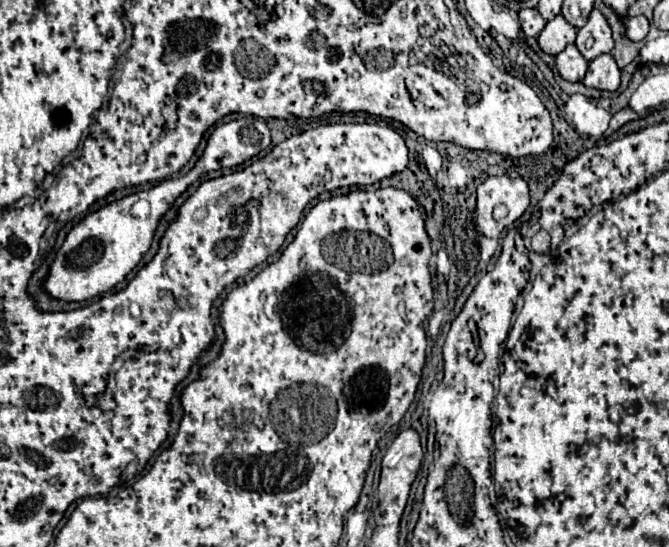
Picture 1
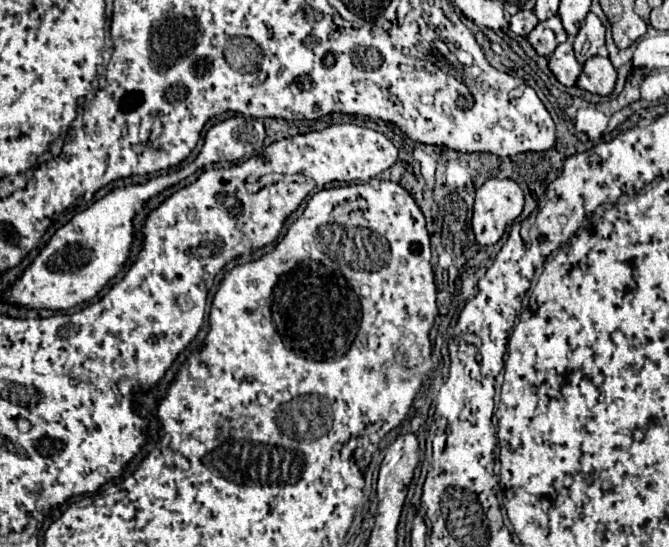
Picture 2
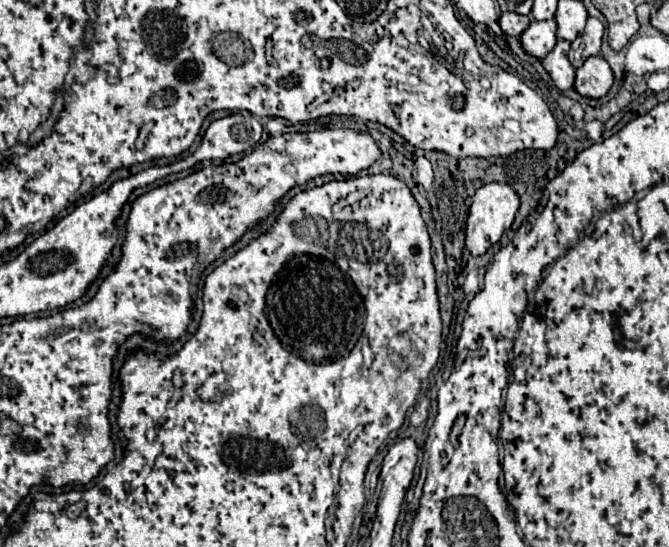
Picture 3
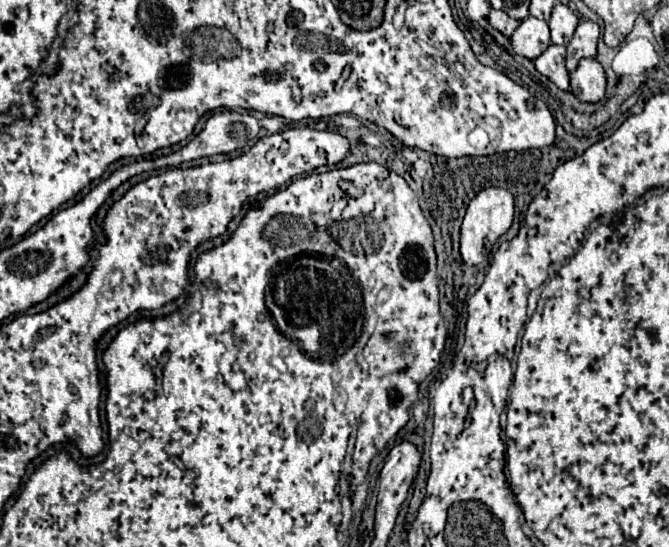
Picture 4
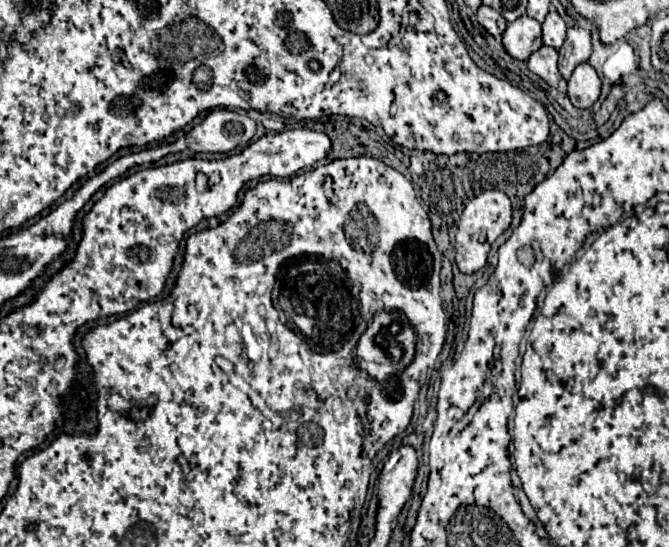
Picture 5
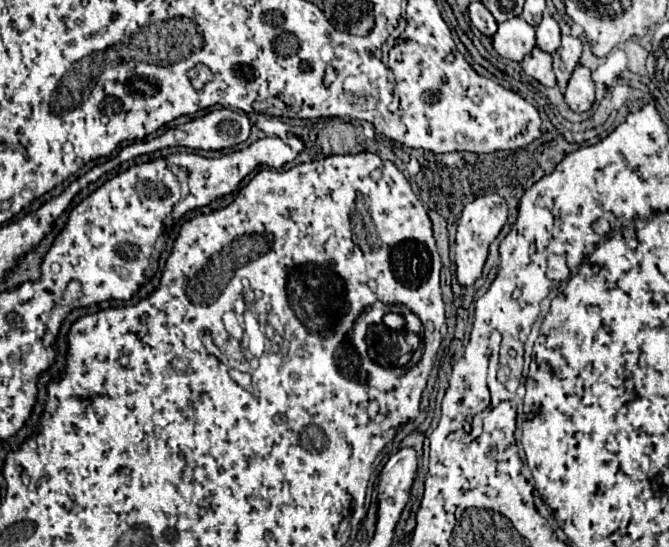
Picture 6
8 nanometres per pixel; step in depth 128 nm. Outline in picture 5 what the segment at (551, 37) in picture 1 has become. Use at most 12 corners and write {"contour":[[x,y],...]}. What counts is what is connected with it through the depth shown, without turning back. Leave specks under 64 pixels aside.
{"contour":[[520,16],[506,26],[502,46],[512,58],[528,60],[542,46],[542,28]]}

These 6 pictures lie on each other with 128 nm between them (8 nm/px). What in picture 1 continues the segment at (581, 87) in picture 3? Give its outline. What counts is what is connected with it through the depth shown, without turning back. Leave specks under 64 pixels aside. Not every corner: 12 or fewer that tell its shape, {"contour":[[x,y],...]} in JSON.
{"contour":[[610,54],[588,64],[586,88],[616,90],[620,68]]}

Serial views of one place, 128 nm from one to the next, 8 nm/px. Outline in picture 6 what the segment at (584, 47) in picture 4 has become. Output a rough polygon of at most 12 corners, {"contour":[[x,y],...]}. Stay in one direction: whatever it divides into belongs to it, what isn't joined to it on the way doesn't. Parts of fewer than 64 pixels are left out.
{"contour":[[562,36],[552,54],[558,88],[566,90],[582,54],[580,38]]}

